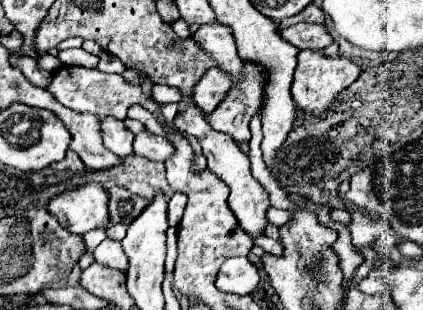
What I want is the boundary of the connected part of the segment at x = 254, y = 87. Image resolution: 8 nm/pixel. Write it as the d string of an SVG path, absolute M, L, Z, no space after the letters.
M244 64L244 76L238 86L230 88L226 100L212 112L206 114L206 120L214 130L232 136L234 142L250 142L248 122L262 106L262 86L264 76L262 68Z

